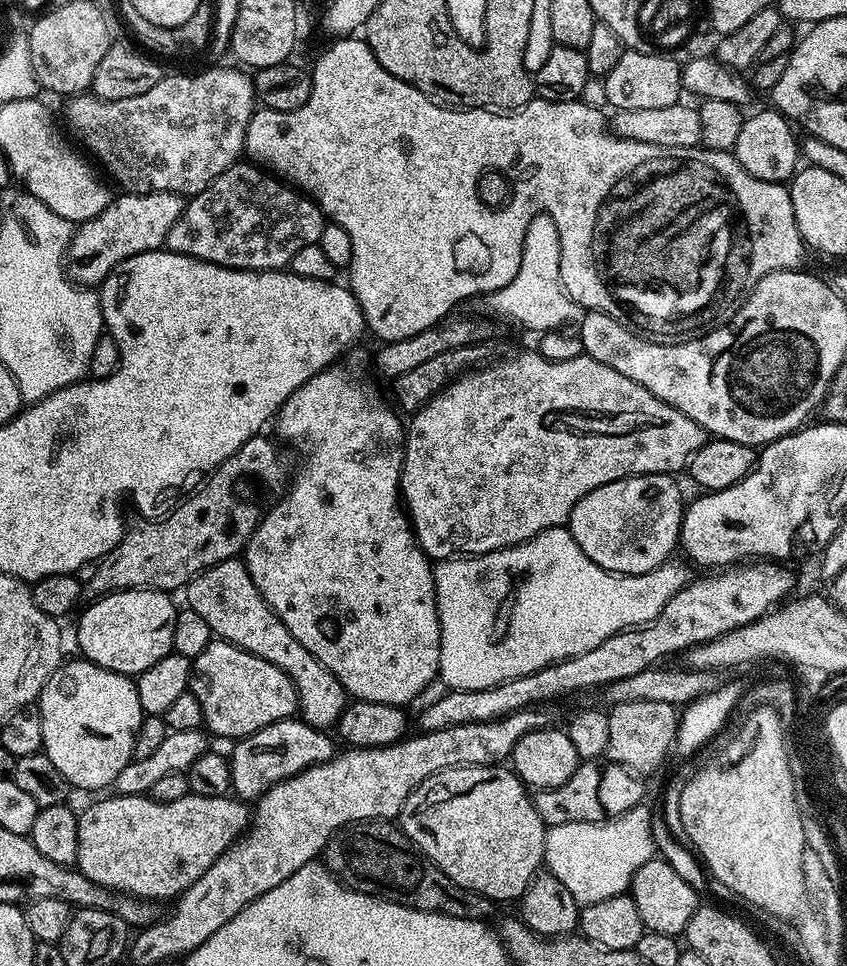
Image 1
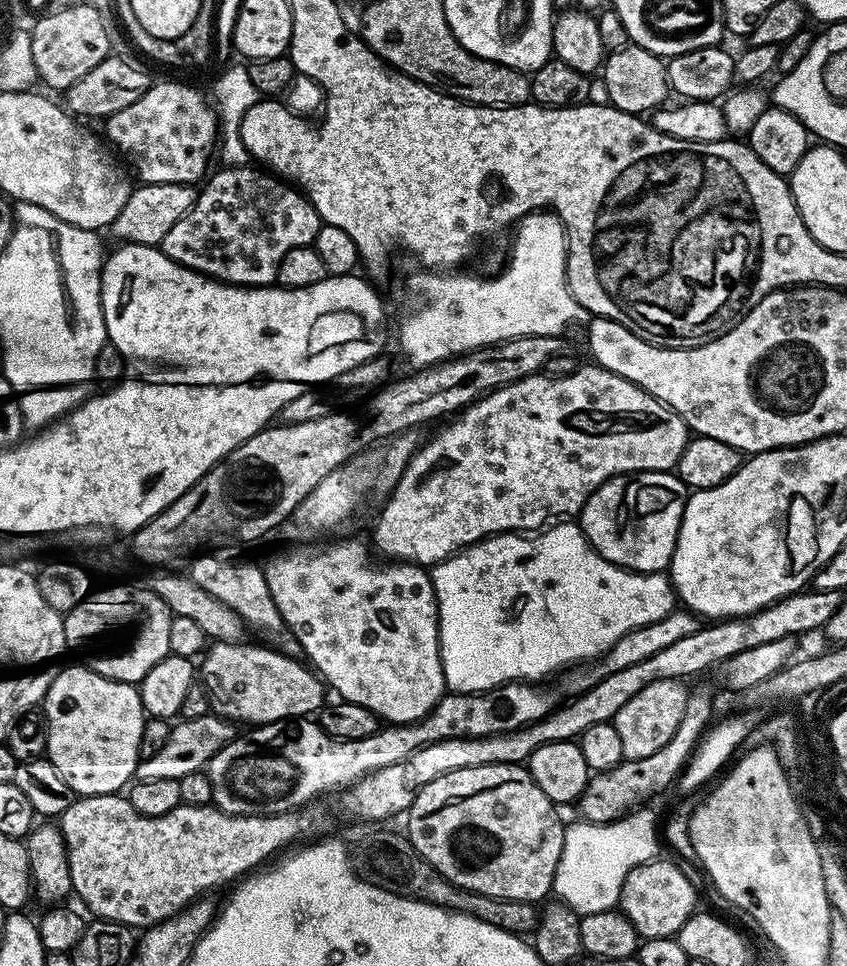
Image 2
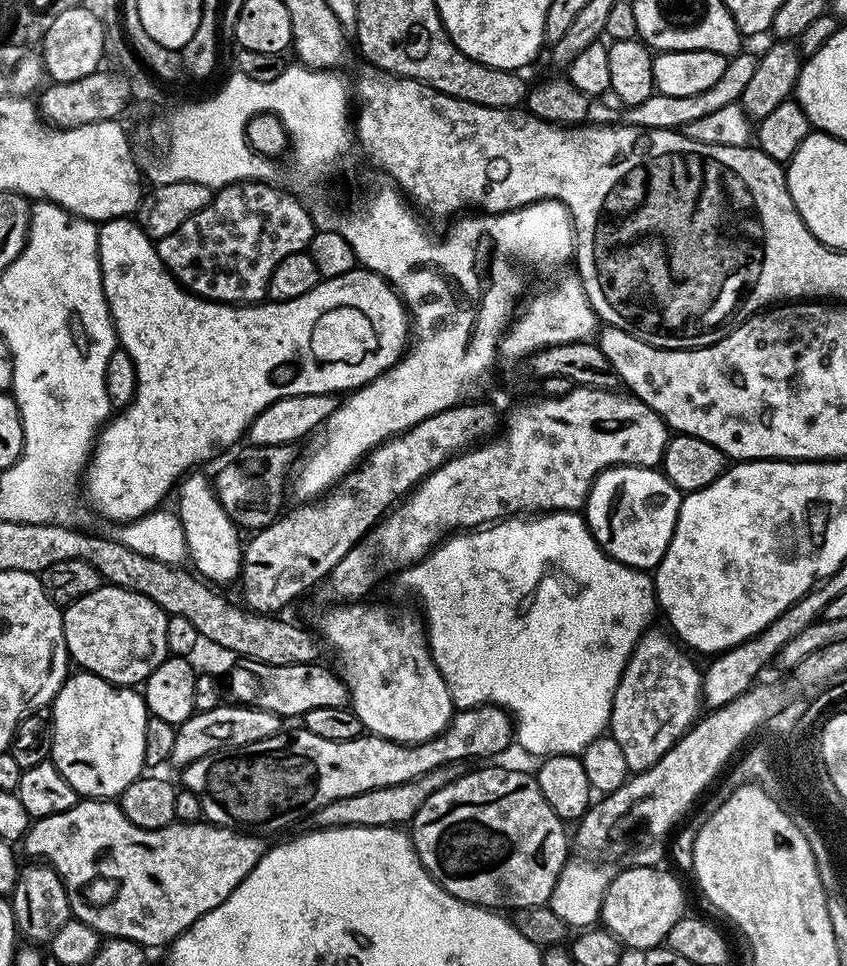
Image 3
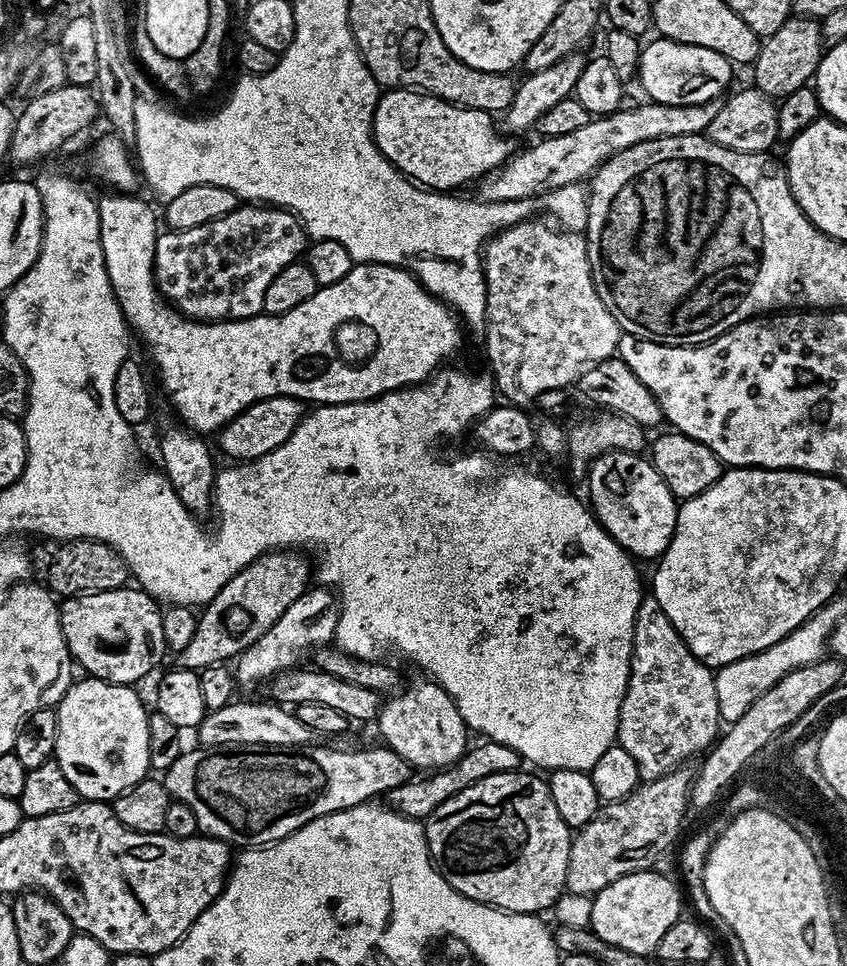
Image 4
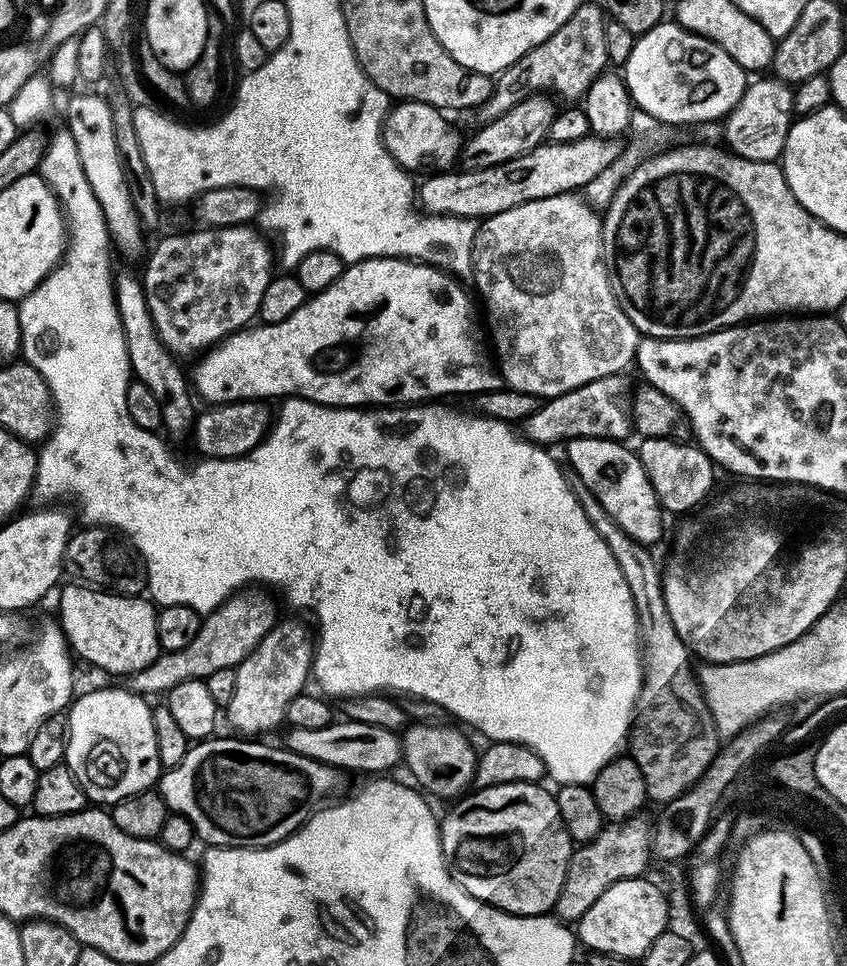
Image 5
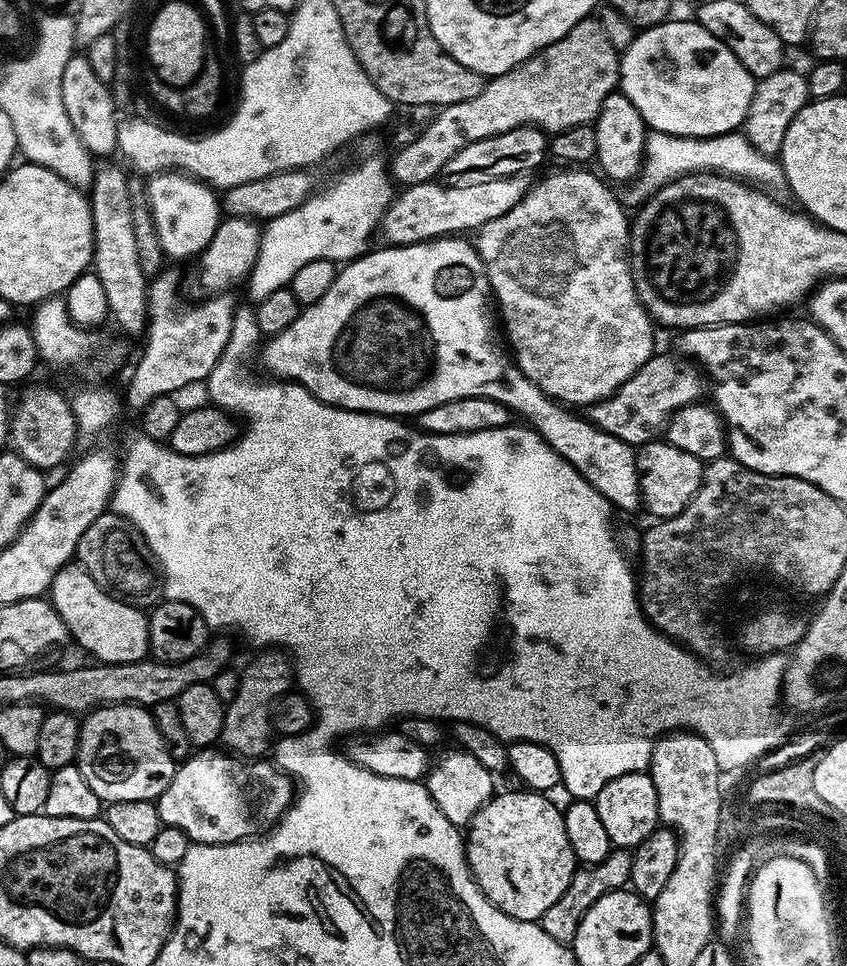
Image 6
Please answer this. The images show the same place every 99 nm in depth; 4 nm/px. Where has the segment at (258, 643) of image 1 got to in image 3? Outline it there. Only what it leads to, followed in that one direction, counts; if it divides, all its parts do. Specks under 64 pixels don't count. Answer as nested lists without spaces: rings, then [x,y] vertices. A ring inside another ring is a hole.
[[[204,470],[189,472],[176,485],[175,496],[175,507],[178,509],[180,524],[184,527],[186,556],[189,561],[192,559],[191,567],[213,585],[235,585],[240,579],[240,570],[244,567],[244,544],[240,540],[242,532],[222,506],[210,476]]]

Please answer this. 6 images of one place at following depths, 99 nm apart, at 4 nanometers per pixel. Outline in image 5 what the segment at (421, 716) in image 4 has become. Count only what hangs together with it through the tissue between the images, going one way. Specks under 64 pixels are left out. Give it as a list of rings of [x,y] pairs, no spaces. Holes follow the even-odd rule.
[[[412,722],[402,732],[403,763],[405,765],[408,763],[413,778],[417,780],[415,783],[429,797],[459,798],[469,791],[476,778],[477,749],[472,749],[471,742],[458,729],[452,727],[451,723],[432,726]]]

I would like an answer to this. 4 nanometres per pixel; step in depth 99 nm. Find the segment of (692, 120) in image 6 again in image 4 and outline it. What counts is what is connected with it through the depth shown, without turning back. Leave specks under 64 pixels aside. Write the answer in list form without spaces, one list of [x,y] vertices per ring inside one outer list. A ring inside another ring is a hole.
[[[657,37],[641,49],[638,81],[653,103],[664,105],[704,104],[725,86],[730,62],[716,50]]]

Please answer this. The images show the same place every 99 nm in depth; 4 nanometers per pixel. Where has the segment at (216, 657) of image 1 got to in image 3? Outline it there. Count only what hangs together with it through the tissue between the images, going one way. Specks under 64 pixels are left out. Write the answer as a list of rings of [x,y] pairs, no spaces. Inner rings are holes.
[[[240,662],[240,665],[233,670],[226,680],[226,688],[233,692],[235,699],[239,703],[247,704],[253,708],[261,708],[267,712],[272,712],[275,716],[287,718],[287,716],[296,716],[303,718],[310,710],[319,710],[321,706],[342,706],[349,707],[350,693],[343,679],[336,676],[328,668],[323,668],[323,663],[299,664],[298,666],[274,666],[268,664],[258,664],[255,662]]]

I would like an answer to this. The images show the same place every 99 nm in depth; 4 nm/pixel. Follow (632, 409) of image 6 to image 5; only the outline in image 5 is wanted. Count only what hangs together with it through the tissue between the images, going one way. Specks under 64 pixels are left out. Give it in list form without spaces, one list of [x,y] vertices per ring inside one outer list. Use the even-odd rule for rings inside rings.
[[[617,374],[614,376],[607,376],[606,378],[598,378],[594,382],[586,382],[586,386],[578,386],[574,390],[566,390],[566,394],[558,394],[557,396],[545,399],[538,410],[534,410],[525,420],[522,421],[523,435],[528,439],[534,441],[535,444],[541,446],[552,446],[548,444],[560,444],[563,445],[569,440],[577,440],[578,438],[598,438],[599,440],[619,440],[621,442],[627,441],[628,435],[633,435],[634,425],[632,422],[632,409],[633,405],[630,403],[630,396],[628,400],[628,380],[627,375]]]

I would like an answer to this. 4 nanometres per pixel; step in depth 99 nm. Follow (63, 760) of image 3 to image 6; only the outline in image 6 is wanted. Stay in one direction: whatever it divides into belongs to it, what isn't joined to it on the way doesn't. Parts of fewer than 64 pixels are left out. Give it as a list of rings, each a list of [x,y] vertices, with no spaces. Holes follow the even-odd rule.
[[[110,704],[107,708],[97,708],[83,717],[80,726],[80,741],[76,765],[82,770],[82,778],[90,785],[90,790],[98,794],[102,802],[113,800],[154,800],[166,790],[178,767],[168,748],[162,742],[162,734],[158,734],[158,726],[154,726],[154,718],[147,707],[135,704]]]

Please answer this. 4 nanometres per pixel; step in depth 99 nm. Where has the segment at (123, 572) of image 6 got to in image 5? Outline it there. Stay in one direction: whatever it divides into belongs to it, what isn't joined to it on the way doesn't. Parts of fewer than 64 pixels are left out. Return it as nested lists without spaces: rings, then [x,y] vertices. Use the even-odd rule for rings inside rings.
[[[84,526],[73,531],[64,555],[64,572],[73,581],[118,596],[140,596],[148,582],[148,568],[131,540],[103,526]]]

